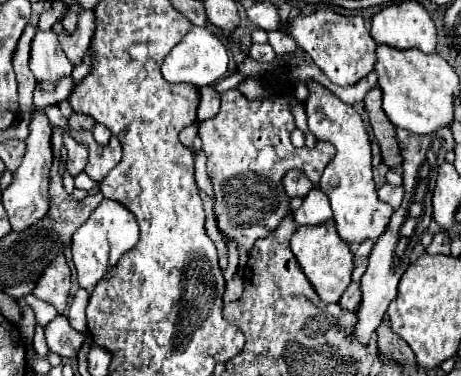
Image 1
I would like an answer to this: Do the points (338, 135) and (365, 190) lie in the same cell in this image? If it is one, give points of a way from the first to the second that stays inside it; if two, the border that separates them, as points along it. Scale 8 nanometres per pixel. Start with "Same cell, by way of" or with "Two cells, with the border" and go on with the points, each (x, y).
Same cell, by way of (353, 162)

